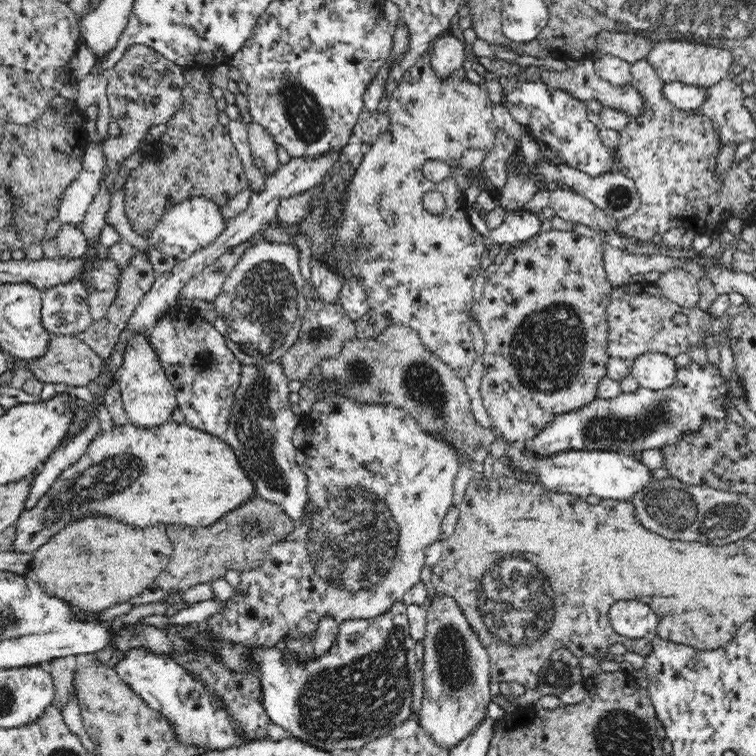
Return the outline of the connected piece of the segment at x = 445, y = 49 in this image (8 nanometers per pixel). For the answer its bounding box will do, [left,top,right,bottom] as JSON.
[428,34,468,78]

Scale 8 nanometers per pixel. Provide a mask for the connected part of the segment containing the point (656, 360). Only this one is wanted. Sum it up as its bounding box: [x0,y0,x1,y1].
[630,353,678,390]

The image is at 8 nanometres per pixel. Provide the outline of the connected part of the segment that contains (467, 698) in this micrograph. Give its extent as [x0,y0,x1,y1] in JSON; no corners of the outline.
[415,594,492,749]

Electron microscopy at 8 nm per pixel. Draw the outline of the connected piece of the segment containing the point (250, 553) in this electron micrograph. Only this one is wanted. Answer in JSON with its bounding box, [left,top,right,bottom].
[153,494,294,597]

